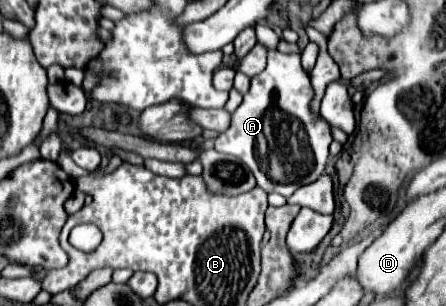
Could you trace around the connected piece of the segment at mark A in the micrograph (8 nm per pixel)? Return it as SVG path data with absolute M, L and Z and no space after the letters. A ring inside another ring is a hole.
M268 49L266 69L252 77L250 91L232 113L228 131L214 141L214 149L242 159L266 193L290 197L298 187L320 177L326 167L328 145L332 143L330 125L310 113L310 99L312 85L300 65L300 55Z

